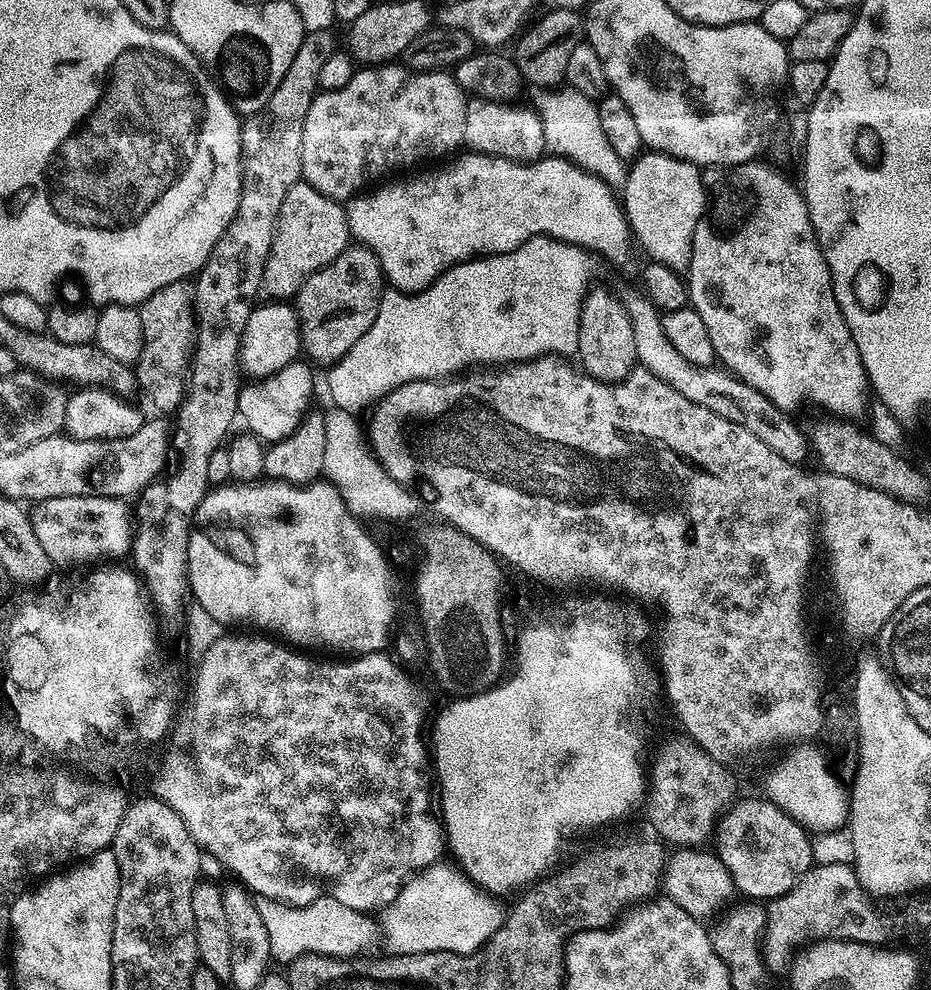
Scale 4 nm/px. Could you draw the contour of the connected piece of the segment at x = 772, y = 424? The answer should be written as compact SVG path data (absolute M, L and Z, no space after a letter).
M621 291L619 298L624 303L626 314L634 326L634 350L636 351L639 367L650 370L652 374L662 378L662 382L674 386L674 390L678 390L678 394L684 395L685 398L690 398L690 402L698 402L698 406L706 406L706 410L714 410L714 414L718 414L746 430L750 430L750 434L754 434L754 438L762 438L762 442L766 442L766 446L770 446L770 450L774 450L774 454L778 454L778 458L786 458L786 462L797 466L803 465L803 460L810 456L810 440L806 435L805 429L803 432L788 417L791 415L785 409L779 408L774 402L770 402L770 398L766 398L766 394L754 390L754 386L742 382L723 367L711 364L694 366L694 362L686 362L686 358L682 358L682 354L678 354L678 350L674 350L674 345L670 343L670 338L666 338L666 330L662 330L660 325L662 313L660 309L648 299L643 291Z

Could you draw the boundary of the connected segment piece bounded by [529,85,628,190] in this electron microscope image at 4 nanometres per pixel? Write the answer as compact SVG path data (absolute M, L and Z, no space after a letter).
M567 86L540 87L530 89L529 103L542 118L545 149L553 156L561 156L602 178L614 190L621 189L627 176L625 159L619 156L609 143L598 117L597 103L589 96L579 94Z

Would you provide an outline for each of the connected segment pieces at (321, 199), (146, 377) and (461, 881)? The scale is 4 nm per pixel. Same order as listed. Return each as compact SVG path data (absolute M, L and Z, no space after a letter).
M303 182L290 186L282 202L270 254L266 258L266 270L262 274L260 287L263 295L276 302L291 301L302 282L306 282L310 274L322 270L322 266L334 262L349 243L350 221L341 201L332 200Z
M191 283L171 284L146 298L139 305L142 318L142 354L134 365L139 391L148 395L148 400L160 412L175 413L184 400L184 388L188 385L188 366L192 362L192 345L196 338L196 314L194 311L194 288Z
M434 863L416 873L404 885L396 901L383 909L382 934L393 953L402 956L423 952L470 954L478 951L504 923L505 913L500 912L496 902L477 888L463 871L444 863Z

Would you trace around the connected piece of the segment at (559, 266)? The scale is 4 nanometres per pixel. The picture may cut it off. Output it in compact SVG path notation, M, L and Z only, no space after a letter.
M535 236L533 240L525 240L517 243L514 250L503 252L497 256L482 256L478 260L467 260L464 264L455 264L450 270L446 270L428 288L421 292L398 292L395 290L385 291L380 297L378 306L378 318L374 318L374 326L350 346L350 350L335 364L327 369L328 372L328 396L333 400L332 404L337 409L348 411L353 414L359 413L363 404L371 405L386 394L393 392L398 386L402 386L411 380L435 380L448 378L453 374L463 373L473 366L495 366L497 364L517 364L519 360L533 360L536 356L562 356L565 358L575 357L578 353L578 322L584 296L588 293L592 276L593 253L584 248L578 248L573 244L566 244L561 240L551 240L548 236Z

